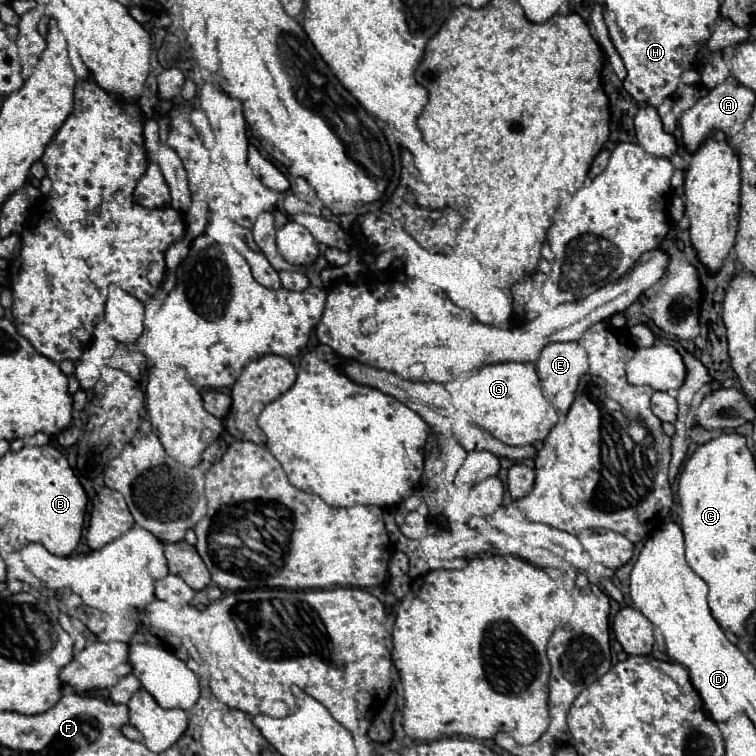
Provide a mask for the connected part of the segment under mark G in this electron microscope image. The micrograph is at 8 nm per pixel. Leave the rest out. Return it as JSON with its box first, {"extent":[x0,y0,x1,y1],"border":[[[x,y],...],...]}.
{"extent":[442,362,558,446],"border":[[[530,362],[488,364],[471,375],[463,372],[442,386],[448,392],[448,400],[458,420],[464,422],[468,415],[474,424],[510,446],[528,446],[544,440],[558,422],[558,412],[546,400],[536,368]]]}

